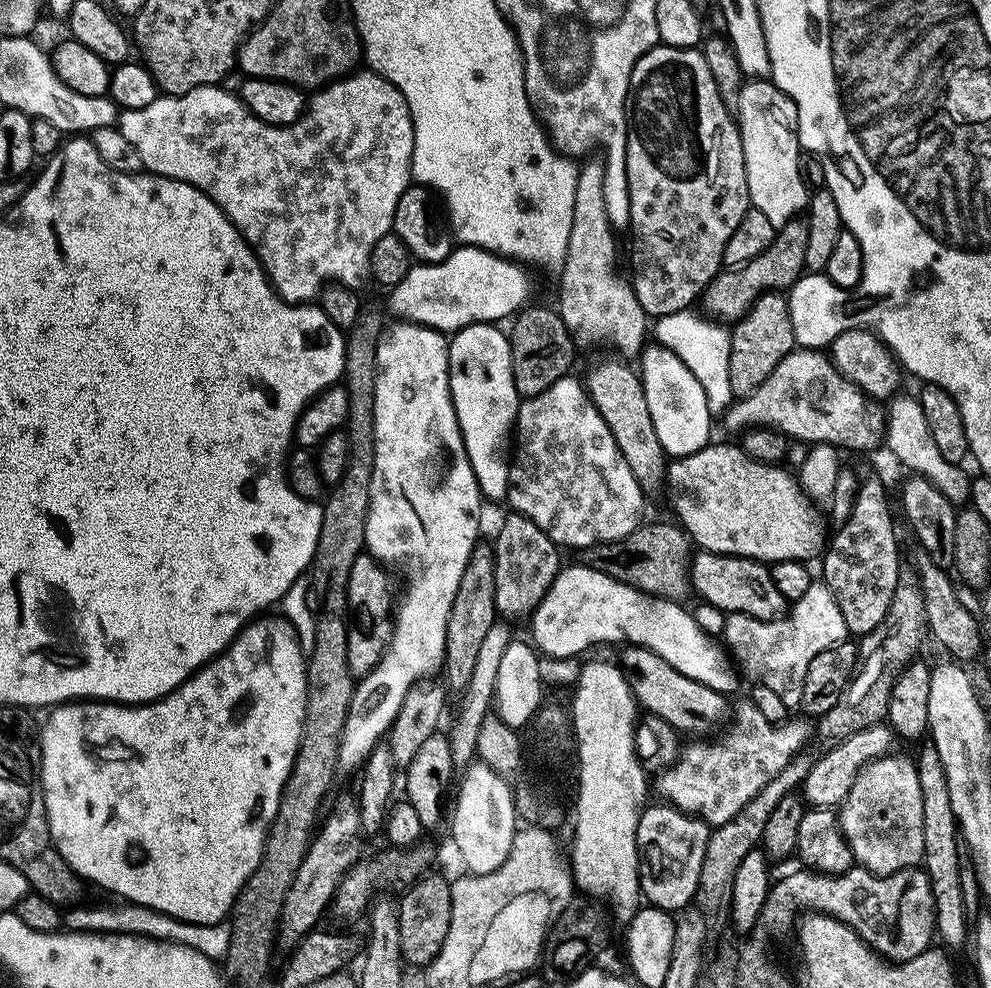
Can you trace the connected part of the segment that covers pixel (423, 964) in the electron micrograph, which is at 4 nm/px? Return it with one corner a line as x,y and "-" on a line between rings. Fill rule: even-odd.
425,874
407,889
404,901
399,901
398,911
401,926
401,954
405,965
427,969
434,963
446,938
450,934
450,922
454,918
454,898
451,879

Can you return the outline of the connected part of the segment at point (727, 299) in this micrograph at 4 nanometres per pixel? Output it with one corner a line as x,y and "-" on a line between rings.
803,219
792,220
779,229
772,246
743,267
721,271
702,297
702,305
713,321
732,326
743,320
751,308
768,292
787,293
806,276
806,249
810,246
810,230

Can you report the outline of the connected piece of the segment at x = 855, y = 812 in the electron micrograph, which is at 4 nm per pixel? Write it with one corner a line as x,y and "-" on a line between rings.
889,754
884,759
876,760
875,763
863,768
838,812
840,829
844,831
844,837
857,865
876,876
893,876
899,872
919,869
923,865
926,850
920,770
913,761
911,764
906,757
896,755

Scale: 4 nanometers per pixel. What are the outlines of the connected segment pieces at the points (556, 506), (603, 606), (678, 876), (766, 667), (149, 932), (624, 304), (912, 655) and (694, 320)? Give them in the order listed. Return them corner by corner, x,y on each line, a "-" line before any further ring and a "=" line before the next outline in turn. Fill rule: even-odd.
575,375
554,382
546,394
524,400
515,431
518,435
511,457
507,503
512,503
519,515
534,521
554,543
577,550
591,548
594,542
614,544
641,527
646,493
634,478
634,470
626,466
626,458
622,458
610,426
606,426
606,418
602,418
587,387
581,381
579,384
=
578,564
572,568
565,567
555,580
546,598
533,613
532,624
533,645
549,659
569,660
582,656
592,646
602,644
620,644
631,647
646,648
658,654
668,665
677,670
683,677
691,681
701,682
710,690
731,696
740,688
742,681
739,671
733,661
727,656
719,641
708,635
698,626
691,611
683,609
681,603
673,600
664,600
660,597
649,596
640,592
612,576
606,575
596,568
585,564
=
663,802
657,803
657,808
652,808
653,806
645,807
644,815
641,816
638,822
638,850
642,857
640,862
640,891
642,893
643,899
647,901
651,907
659,908
662,912
667,912
669,914
680,914
685,911
699,897
700,895
700,879
702,878
702,866
706,862
706,846
710,842
710,838
713,834
713,829
709,828
703,820
688,816
684,812
679,812
677,808
671,807
=
813,582
806,598
795,601
787,615
779,620
760,621
754,617
729,615
722,640
745,677
748,675
757,685
774,690
787,708
796,710
802,702
810,662
814,662
818,654
845,643
849,636
846,620
834,594
827,584
=
127,902
117,903
117,908
104,906
102,908
80,908
76,906
67,913
66,928
70,932
90,932
98,936
135,936
147,938
148,940
159,940
170,944
184,944
188,948
198,950
206,954
213,962
220,962
227,957
230,946
231,931
224,926
213,926
202,928
171,920
160,912
150,910
141,904
130,904
=
598,158
591,160
585,161
577,173
574,225
568,257
562,265
558,311
577,341
609,344
621,352
617,352
621,357
636,358
649,343
650,317
642,310
642,302
638,302
631,283
625,277
623,280
616,269
617,233
609,222
605,200
607,165
=
904,568
899,574
894,602
888,609
886,618
859,643
859,668
848,692
842,696
838,706
830,710
830,714
819,717
818,736
828,746
846,741
862,730
875,728
887,719
894,682
909,665
915,663
925,640
928,640
928,633
925,594
920,578
914,569
=
695,311
680,312
677,315
664,316
655,325
654,336
657,343
676,354
684,368
698,378
706,390
708,404
714,416
720,416
734,402
733,386
730,384
730,350
732,349
731,331
723,325
700,318

